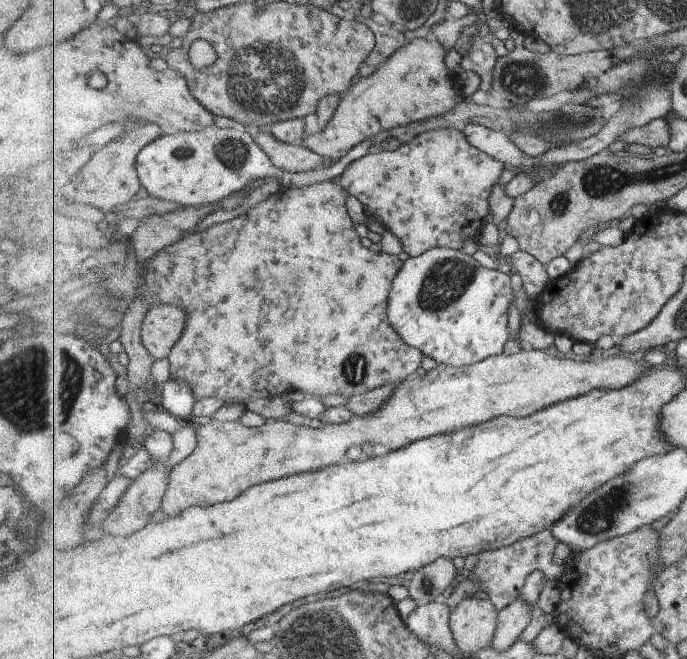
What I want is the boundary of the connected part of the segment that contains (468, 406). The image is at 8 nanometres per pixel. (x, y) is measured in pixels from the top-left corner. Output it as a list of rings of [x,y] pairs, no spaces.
[[[526,344],[521,352],[517,354],[504,354],[493,355],[485,360],[479,361],[478,363],[472,365],[465,365],[464,367],[452,367],[446,364],[437,364],[436,367],[432,369],[421,372],[418,375],[411,376],[394,386],[394,395],[390,398],[389,403],[383,406],[382,410],[375,411],[373,415],[359,416],[354,415],[348,421],[342,423],[323,423],[317,428],[315,426],[299,425],[293,424],[293,422],[287,422],[285,420],[275,421],[273,424],[263,424],[258,427],[247,427],[241,421],[218,421],[216,418],[213,419],[209,424],[203,425],[197,430],[197,444],[193,452],[183,459],[179,464],[173,467],[173,474],[170,476],[170,483],[168,484],[165,496],[162,500],[163,512],[168,517],[176,517],[182,514],[183,511],[187,511],[193,506],[213,506],[213,504],[223,504],[223,502],[231,502],[235,498],[239,498],[247,488],[255,486],[255,484],[263,484],[263,482],[276,481],[285,477],[290,477],[293,475],[300,475],[305,473],[312,473],[315,471],[320,471],[326,469],[327,467],[332,467],[335,465],[340,465],[341,463],[347,461],[347,453],[352,446],[361,446],[368,442],[376,450],[385,450],[387,452],[398,451],[399,449],[409,446],[411,443],[421,439],[428,439],[432,436],[437,436],[441,434],[451,434],[459,428],[467,428],[467,426],[480,425],[493,419],[499,417],[517,417],[519,419],[530,417],[536,412],[547,408],[548,406],[569,400],[570,398],[577,398],[591,391],[596,391],[597,389],[620,389],[630,385],[631,382],[637,379],[642,379],[643,375],[646,375],[652,366],[649,366],[642,359],[638,362],[633,362],[631,358],[623,358],[623,356],[607,356],[605,353],[596,353],[589,358],[576,358],[575,360],[570,358],[563,358],[562,356],[551,356],[546,350],[535,350],[531,348],[530,345]]]

